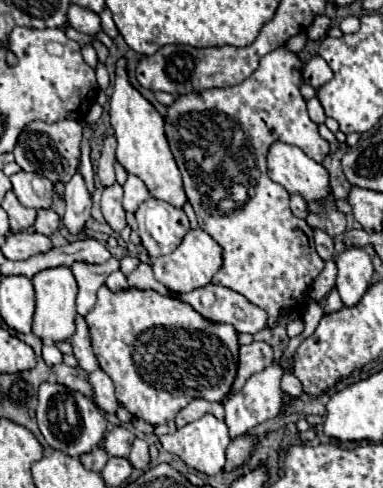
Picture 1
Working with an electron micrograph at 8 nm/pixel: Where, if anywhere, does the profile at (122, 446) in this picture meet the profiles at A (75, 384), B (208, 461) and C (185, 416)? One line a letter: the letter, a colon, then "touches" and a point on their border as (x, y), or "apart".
A: apart
B: apart
C: apart

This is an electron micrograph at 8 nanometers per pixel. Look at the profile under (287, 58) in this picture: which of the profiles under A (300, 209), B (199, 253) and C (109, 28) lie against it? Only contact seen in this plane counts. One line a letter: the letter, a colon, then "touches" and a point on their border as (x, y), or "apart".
A: touches (292, 211)
B: touches (218, 245)
C: apart

